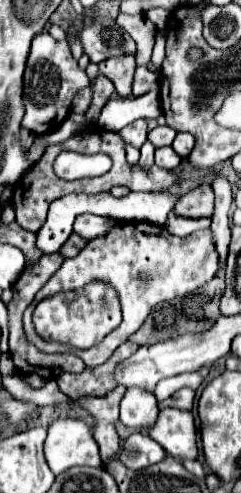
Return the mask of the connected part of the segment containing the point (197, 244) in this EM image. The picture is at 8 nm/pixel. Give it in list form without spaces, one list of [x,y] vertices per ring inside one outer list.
[[[127,222],[115,224],[115,228],[111,228],[111,232],[107,232],[107,236],[99,236],[99,240],[91,240],[79,252],[79,256],[67,258],[63,262],[63,266],[37,292],[35,300],[29,304],[29,308],[25,310],[25,316],[23,316],[27,340],[33,342],[43,352],[57,352],[57,354],[71,352],[73,348],[68,348],[67,345],[43,340],[35,332],[35,326],[31,324],[31,314],[33,314],[35,306],[47,296],[79,290],[91,280],[105,280],[119,292],[119,300],[121,300],[121,308],[123,308],[123,322],[113,332],[109,332],[97,346],[73,351],[79,358],[85,360],[85,364],[89,368],[95,368],[95,366],[103,364],[115,352],[115,348],[119,348],[123,342],[127,342],[127,338],[133,332],[139,330],[139,326],[143,324],[143,320],[147,318],[147,314],[151,312],[151,308],[155,304],[197,292],[203,284],[207,284],[215,276],[217,268],[219,268],[219,254],[215,252],[211,230],[199,230],[185,238],[179,238],[179,236],[169,234],[165,226],[127,224]]]

